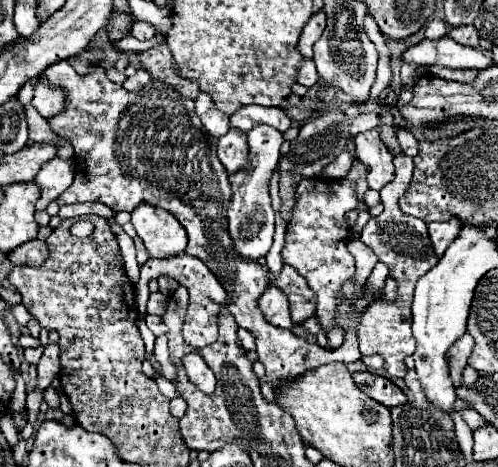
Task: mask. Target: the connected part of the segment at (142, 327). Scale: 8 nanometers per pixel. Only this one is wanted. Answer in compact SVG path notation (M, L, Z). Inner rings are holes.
M142 314L139 315L137 326L138 326L138 329L140 330L142 339L144 340L144 345L145 345L146 351L148 353L153 354L154 343L156 340L156 337L150 331L150 329L147 327L144 317L145 317L145 315L142 315Z

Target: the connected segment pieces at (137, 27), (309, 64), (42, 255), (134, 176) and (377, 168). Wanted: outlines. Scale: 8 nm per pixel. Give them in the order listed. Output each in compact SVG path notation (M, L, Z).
M136 22L132 26L132 36L138 38L138 40L150 40L154 34L156 34L154 28L150 24L146 24L146 22Z
M306 58L306 60L302 62L300 72L298 72L298 84L310 88L310 86L314 86L314 84L318 82L318 78L320 78L320 76L318 76L318 72L316 72L314 62L312 62L310 58Z
M30 240L18 246L16 250L10 250L6 258L16 266L42 266L42 262L48 258L48 246L44 240Z
M66 60L48 66L42 78L46 78L48 82L58 82L58 86L62 86L68 94L66 110L58 114L58 118L50 120L50 128L72 144L74 162L76 162L76 178L72 186L58 196L56 200L58 206L76 204L76 202L102 202L114 212L120 212L120 210L132 212L140 202L146 202L146 204L160 206L176 214L176 218L188 232L186 254L200 258L214 272L218 282L228 292L228 310L238 326L254 332L256 354L266 368L266 380L270 382L274 394L280 384L296 380L298 376L312 372L322 364L346 362L344 358L350 358L350 362L360 360L362 354L358 350L358 338L354 328L346 332L344 344L340 348L324 350L320 346L306 342L304 338L294 336L292 330L276 328L270 322L266 322L258 308L258 298L268 288L268 268L260 266L256 260L242 258L238 252L234 252L234 246L228 234L228 222L226 222L226 206L230 204L230 182L226 182L228 172L216 156L216 144L218 144L216 138L206 134L200 118L194 112L192 98L182 98L180 94L172 90L170 92L168 90L128 92L122 86L110 82L104 74L104 68L96 68L92 74L80 76Z
M362 132L356 136L356 154L362 164L370 170L366 176L368 186L374 190L382 190L394 177L394 164L392 154L384 146L380 134L374 132Z

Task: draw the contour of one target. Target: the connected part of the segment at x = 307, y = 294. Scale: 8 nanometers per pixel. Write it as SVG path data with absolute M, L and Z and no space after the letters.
M284 266L276 286L288 296L290 300L290 312L292 312L292 322L304 324L308 318L314 316L316 312L316 294L306 286L306 280L292 268Z

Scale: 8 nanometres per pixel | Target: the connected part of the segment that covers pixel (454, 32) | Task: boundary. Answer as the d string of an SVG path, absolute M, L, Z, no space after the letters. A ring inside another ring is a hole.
M458 26L458 28L452 28L448 32L448 36L452 40L456 40L458 44L462 44L462 46L474 46L474 48L478 46L478 40L480 40L474 26Z

